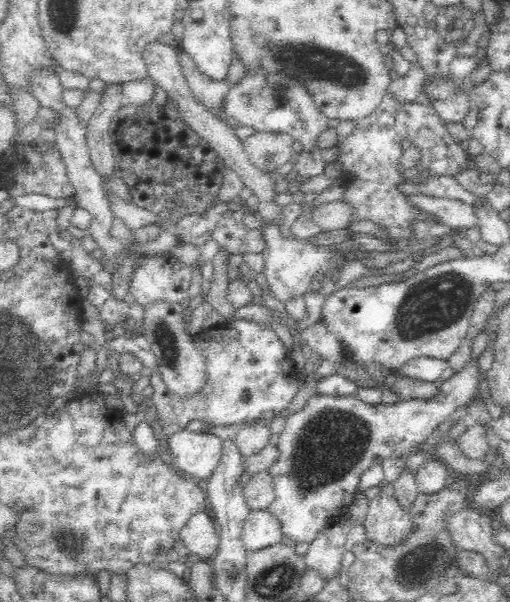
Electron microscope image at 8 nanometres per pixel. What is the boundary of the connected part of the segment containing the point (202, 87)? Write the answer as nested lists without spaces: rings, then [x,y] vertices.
[[[177,43],[178,61],[188,82],[189,88],[195,97],[195,100],[203,103],[211,114],[216,113],[216,108],[222,103],[225,93],[231,88],[229,81],[221,80],[221,82],[213,82],[209,80]]]

